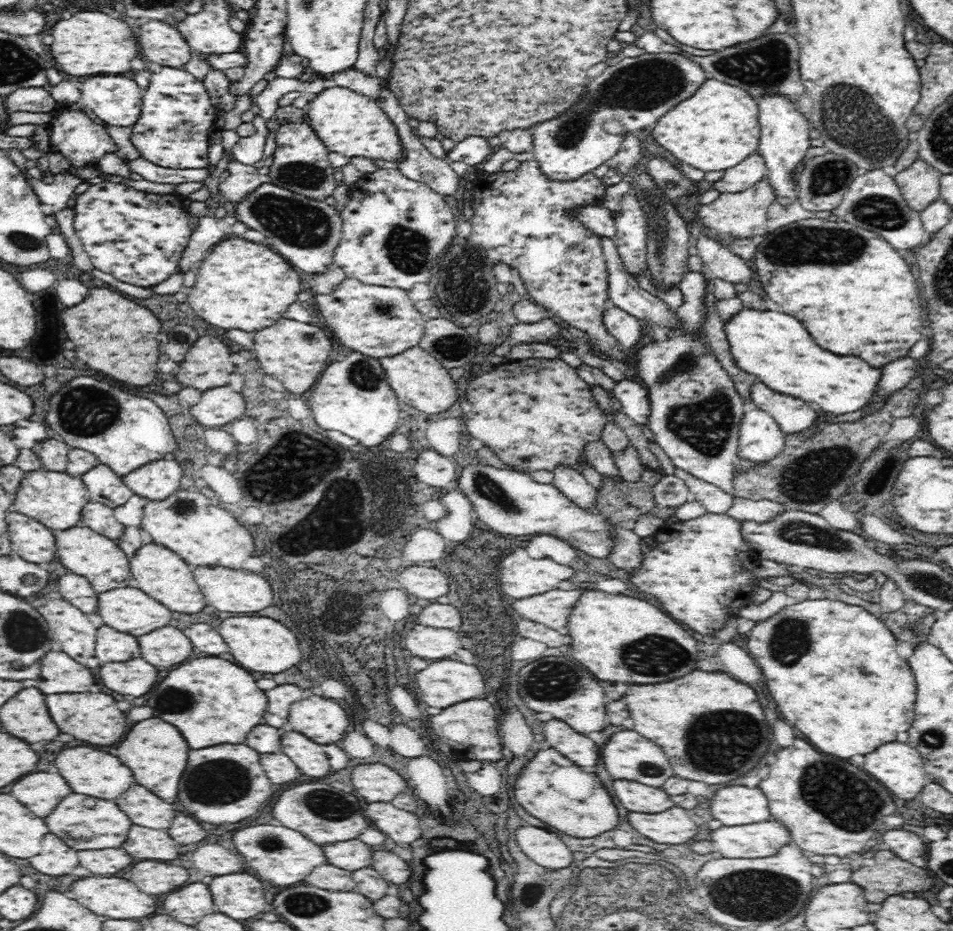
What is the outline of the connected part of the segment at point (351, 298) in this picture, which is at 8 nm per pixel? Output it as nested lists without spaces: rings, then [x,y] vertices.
[[[346,278],[332,294],[318,294],[316,304],[316,310],[320,310],[320,314],[326,318],[328,328],[344,346],[374,360],[384,356],[392,358],[406,350],[418,348],[428,322],[426,316],[408,298],[406,290],[372,286],[356,278]]]

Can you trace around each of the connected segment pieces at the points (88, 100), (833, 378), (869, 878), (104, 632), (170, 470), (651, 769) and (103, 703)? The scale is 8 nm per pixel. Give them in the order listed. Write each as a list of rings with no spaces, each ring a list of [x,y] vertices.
[[[90,76],[82,82],[82,104],[108,126],[134,126],[142,114],[144,90],[126,76]]]
[[[744,306],[724,324],[736,366],[748,374],[756,374],[770,390],[802,398],[808,404],[818,404],[824,412],[836,416],[872,404],[878,394],[878,380],[882,376],[880,368],[868,366],[862,358],[838,356],[820,348],[814,344],[802,322],[788,314],[772,310],[760,312]]]
[[[880,850],[872,854],[872,862],[866,862],[860,870],[852,872],[852,880],[850,884],[862,886],[866,900],[868,902],[878,902],[882,904],[886,898],[890,898],[892,894],[900,894],[900,892],[920,892],[920,890],[928,890],[932,888],[936,882],[936,878],[932,878],[932,874],[924,868],[916,868],[910,862],[902,860],[898,854],[890,852],[890,850]]]
[[[110,626],[98,628],[96,638],[96,658],[102,662],[126,662],[130,658],[140,658],[138,638],[126,632],[110,630]]]
[[[164,458],[130,472],[126,478],[122,478],[122,482],[134,494],[148,498],[150,502],[158,502],[166,500],[178,490],[184,474],[186,472],[182,472],[176,458]]]
[[[622,730],[612,734],[610,740],[600,750],[602,750],[602,760],[606,764],[606,770],[614,780],[632,780],[644,786],[662,788],[670,776],[676,776],[670,758],[662,750],[662,746],[658,746],[648,738],[642,738],[642,734],[636,734],[634,730]]]
[[[86,692],[86,694],[50,694],[46,696],[46,706],[50,716],[58,724],[60,732],[74,736],[76,740],[94,744],[94,746],[110,746],[126,734],[126,714],[118,710],[116,700],[102,692]]]

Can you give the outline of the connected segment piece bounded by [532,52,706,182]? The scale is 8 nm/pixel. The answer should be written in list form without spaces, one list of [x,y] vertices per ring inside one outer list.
[[[680,52],[644,54],[638,58],[624,58],[622,62],[608,66],[598,78],[590,80],[586,96],[574,106],[532,128],[534,160],[550,180],[570,182],[592,174],[594,168],[618,154],[626,134],[652,128],[660,116],[690,98],[706,80],[706,72],[698,62]]]

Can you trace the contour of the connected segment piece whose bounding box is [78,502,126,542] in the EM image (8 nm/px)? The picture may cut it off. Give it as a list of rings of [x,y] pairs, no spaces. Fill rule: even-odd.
[[[88,502],[82,508],[82,522],[78,522],[78,526],[92,528],[98,534],[104,534],[106,538],[110,538],[114,542],[120,540],[124,528],[126,528],[122,522],[118,522],[118,518],[114,516],[114,510],[100,502]]]

